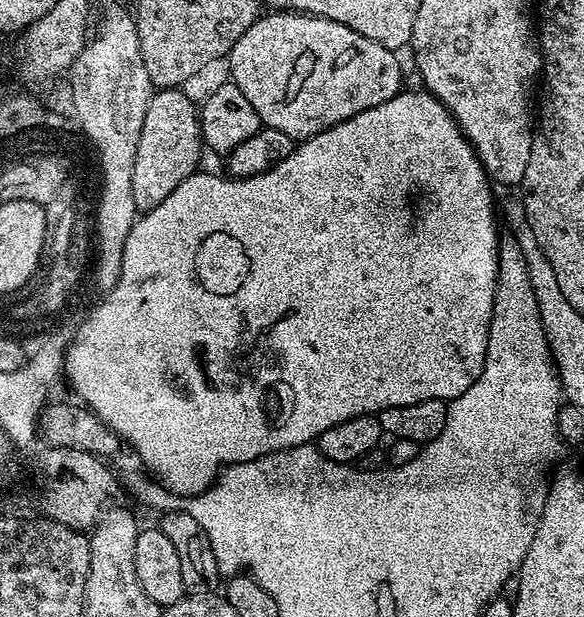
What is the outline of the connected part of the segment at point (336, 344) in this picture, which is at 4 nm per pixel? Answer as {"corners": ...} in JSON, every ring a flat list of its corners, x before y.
{"corners":[[401,91,393,99,381,103,377,107,369,107,369,111,361,111,341,124,334,125,331,129,321,131,315,137,309,137,306,141,296,144,291,154,281,161,276,161,271,168,264,173,258,173,252,177,240,177,232,179,230,176,214,177,211,173,196,171,190,177,184,179,177,188,169,194,160,205,146,210,132,224,125,251,119,278,114,287,106,290,103,302,84,319,75,333,75,338,70,338,65,350,62,372,67,373,75,393,80,397,82,404,90,409,104,425,107,425,124,442,127,441,135,448,137,456,143,460,142,468,164,490,176,493,180,499,195,496,210,487,220,472,229,465,245,463,258,457,264,457,270,453,276,453,278,449,292,449,295,445,305,445,314,442,321,435,321,431,329,431,329,427,337,427,337,423,345,423,354,417,364,415,378,415,385,407,397,407,405,403,421,403,425,399,438,399,438,401,450,402,452,397,461,395,465,387,469,387,481,375,485,355,487,354,487,336,491,326,491,312,495,306,495,295,481,295,483,291,495,291,497,283,479,283,481,281,481,269,499,269,501,264,501,246,499,247,499,233,495,230,495,215,497,217,496,202,491,202,491,185,489,174,483,168,482,161,475,156,474,148,462,129,455,124,451,112,426,91,420,93,407,93]]}

